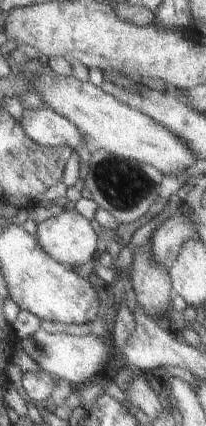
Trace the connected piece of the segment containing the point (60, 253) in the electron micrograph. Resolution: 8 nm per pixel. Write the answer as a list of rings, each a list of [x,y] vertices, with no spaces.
[[[69,206],[62,214],[38,222],[33,237],[44,254],[58,264],[71,266],[85,264],[93,257],[97,236],[90,221]]]

